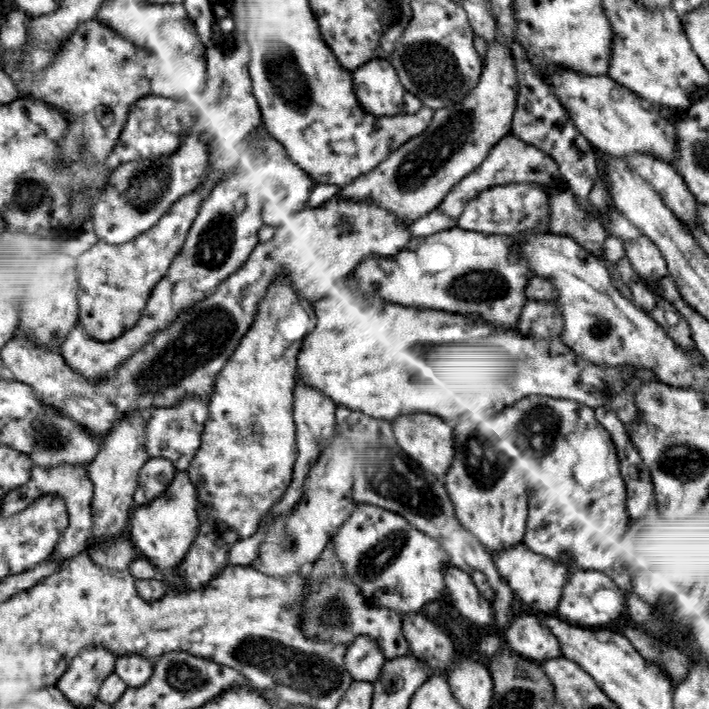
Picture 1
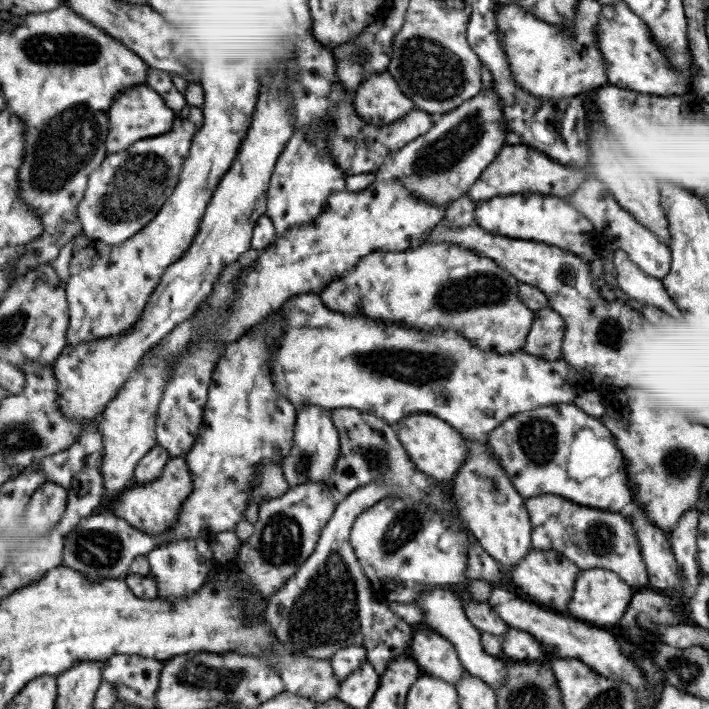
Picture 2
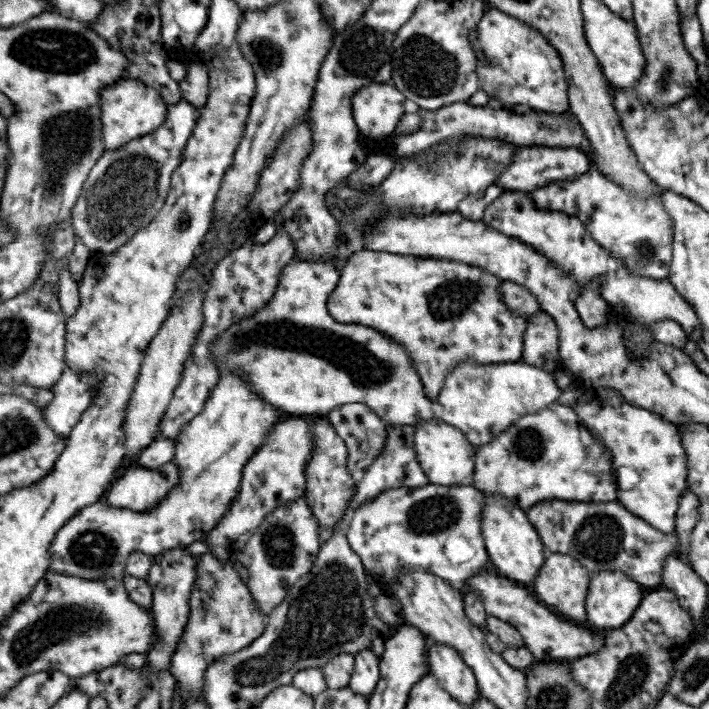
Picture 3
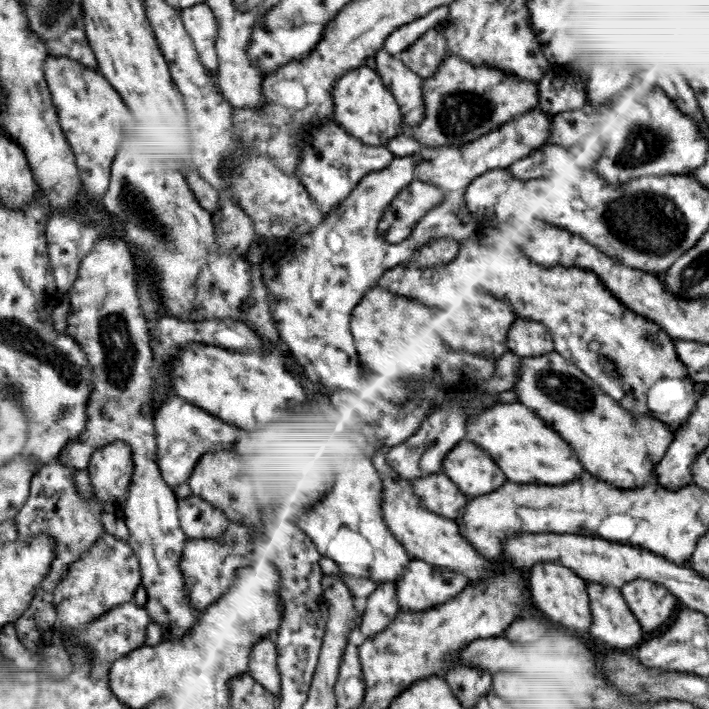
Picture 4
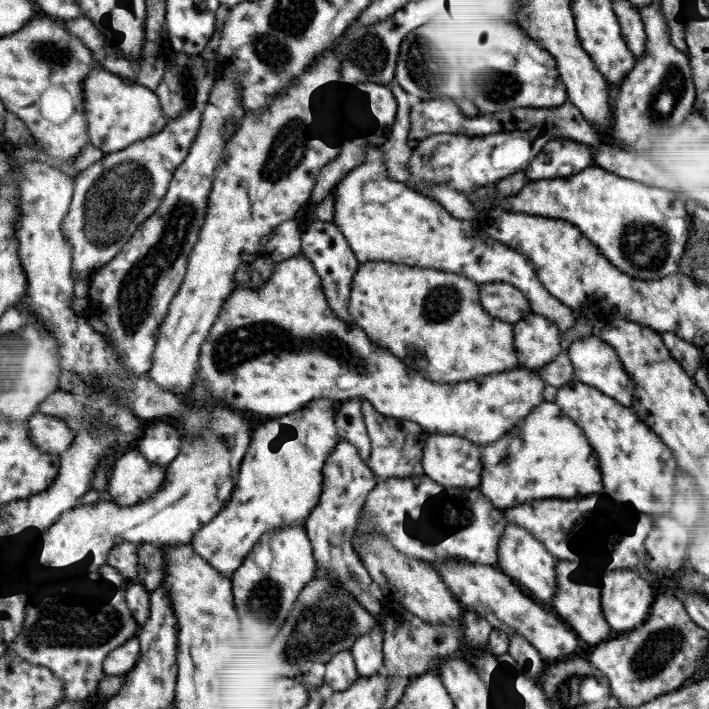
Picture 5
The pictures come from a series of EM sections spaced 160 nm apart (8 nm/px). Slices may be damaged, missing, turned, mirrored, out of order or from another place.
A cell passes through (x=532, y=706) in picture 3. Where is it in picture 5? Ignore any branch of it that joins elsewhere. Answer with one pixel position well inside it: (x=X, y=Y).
(x=574, y=690)

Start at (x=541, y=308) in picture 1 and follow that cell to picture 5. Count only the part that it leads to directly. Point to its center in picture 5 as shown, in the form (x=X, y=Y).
(x=537, y=342)

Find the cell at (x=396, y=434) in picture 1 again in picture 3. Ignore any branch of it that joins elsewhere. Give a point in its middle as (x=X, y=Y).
(x=446, y=458)

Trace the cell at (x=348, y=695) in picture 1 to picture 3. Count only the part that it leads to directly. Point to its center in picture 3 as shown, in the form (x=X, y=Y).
(x=366, y=666)

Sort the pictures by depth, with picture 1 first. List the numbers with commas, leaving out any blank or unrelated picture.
1, 2, 3, 5, 4

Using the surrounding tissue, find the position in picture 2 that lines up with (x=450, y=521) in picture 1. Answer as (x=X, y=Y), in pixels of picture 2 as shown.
(x=446, y=516)

